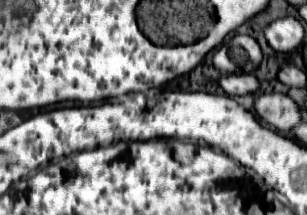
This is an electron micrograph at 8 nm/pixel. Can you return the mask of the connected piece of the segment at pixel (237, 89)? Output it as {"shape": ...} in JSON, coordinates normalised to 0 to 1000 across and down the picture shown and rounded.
{"shape":[[[723,344],[717,400],[730,409],[736,437],[827,437],[847,409],[847,381],[821,344]]]}

